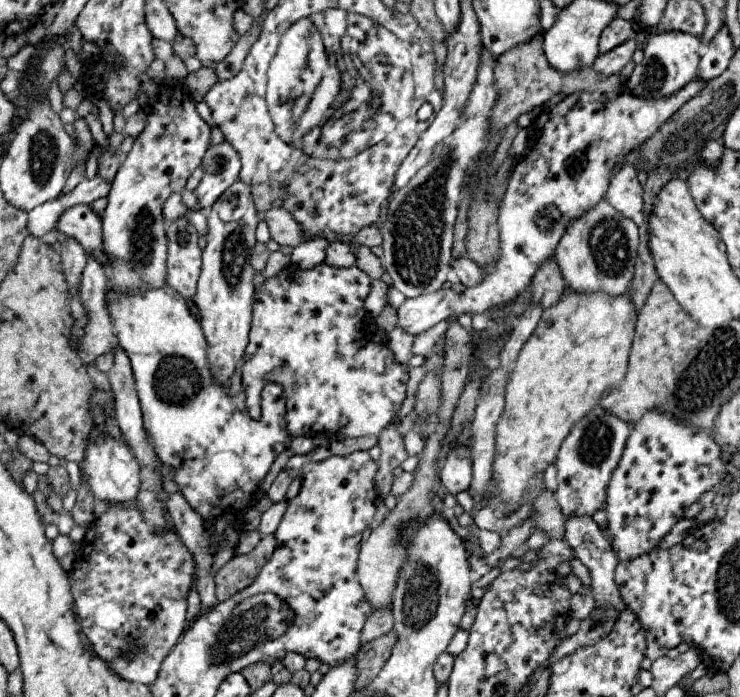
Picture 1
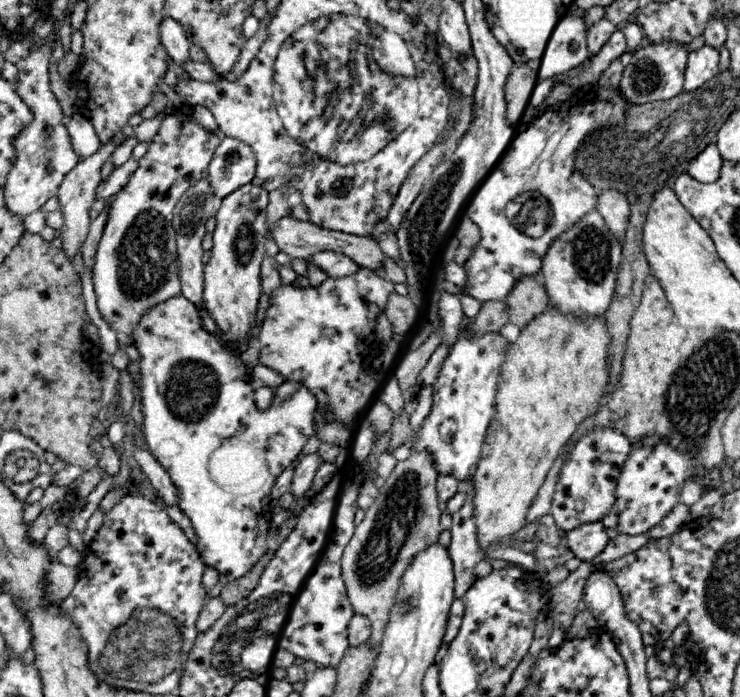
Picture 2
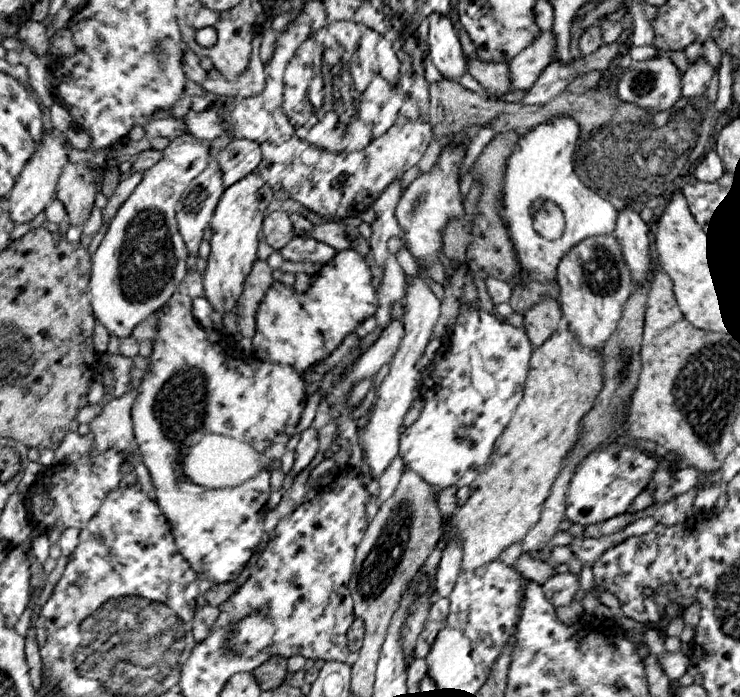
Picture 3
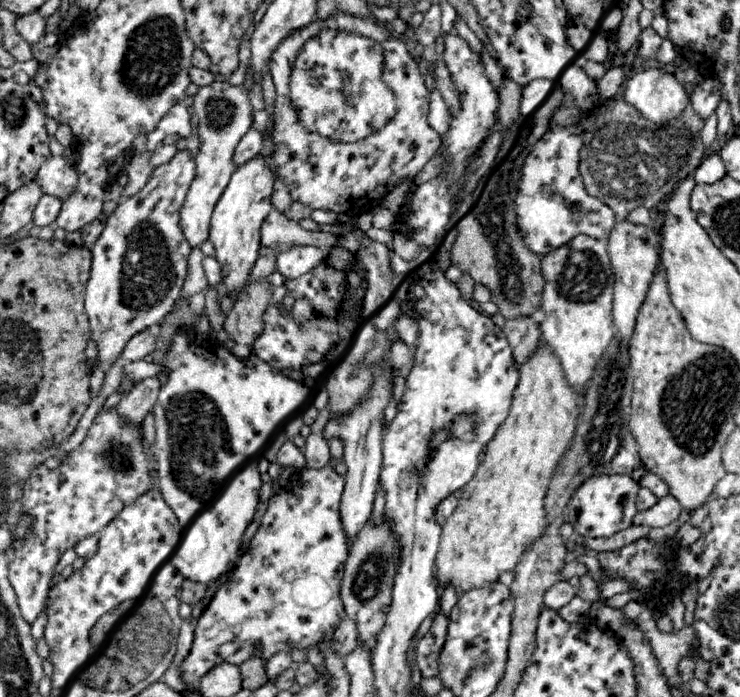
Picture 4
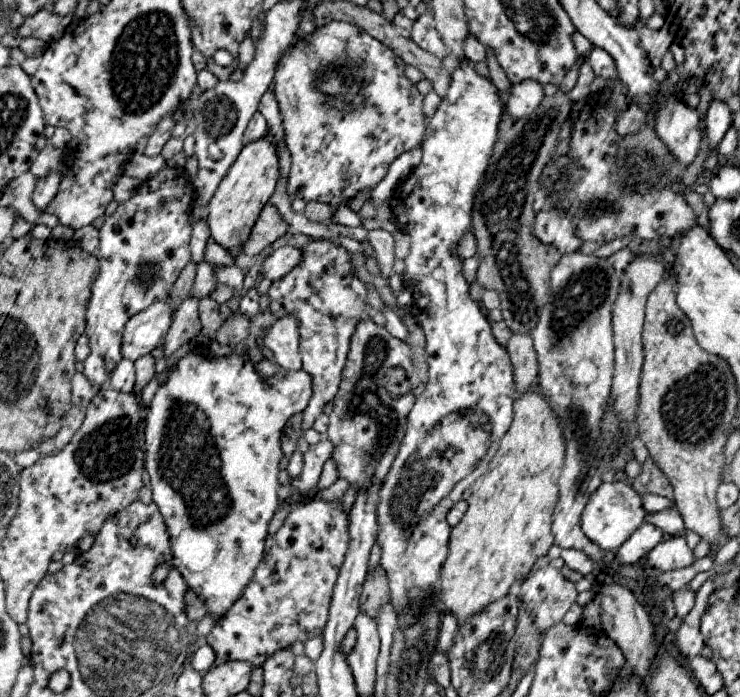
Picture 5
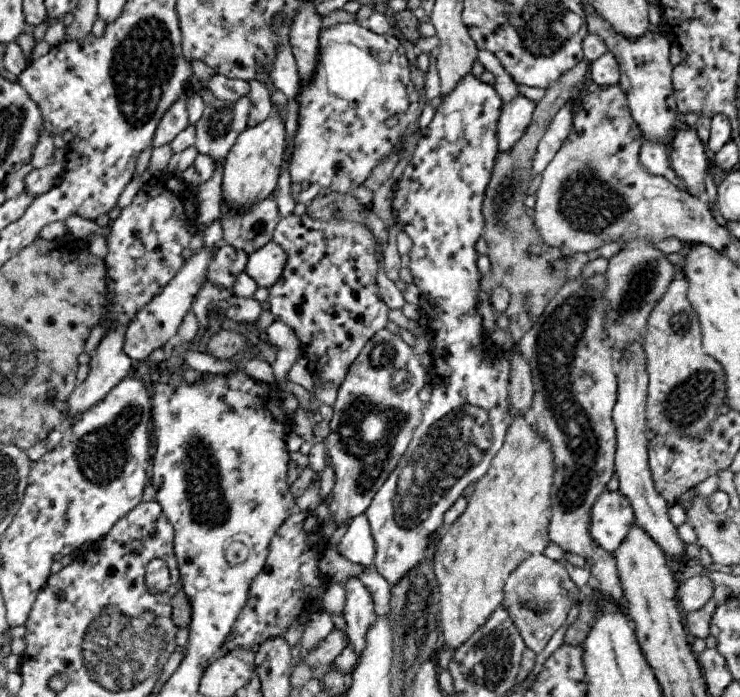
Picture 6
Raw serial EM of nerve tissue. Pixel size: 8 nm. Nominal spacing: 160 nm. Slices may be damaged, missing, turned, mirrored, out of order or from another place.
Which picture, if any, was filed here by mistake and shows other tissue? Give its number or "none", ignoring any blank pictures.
none

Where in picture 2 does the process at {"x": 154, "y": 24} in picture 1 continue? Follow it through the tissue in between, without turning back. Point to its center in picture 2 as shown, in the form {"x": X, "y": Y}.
{"x": 176, "y": 39}

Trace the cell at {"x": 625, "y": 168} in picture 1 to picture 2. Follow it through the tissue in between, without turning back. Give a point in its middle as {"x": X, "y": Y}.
{"x": 614, "y": 208}

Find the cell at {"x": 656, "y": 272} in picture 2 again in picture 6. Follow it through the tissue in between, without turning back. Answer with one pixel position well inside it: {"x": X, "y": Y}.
{"x": 734, "y": 324}

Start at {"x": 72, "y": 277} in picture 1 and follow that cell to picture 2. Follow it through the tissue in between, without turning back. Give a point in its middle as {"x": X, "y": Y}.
{"x": 78, "y": 193}

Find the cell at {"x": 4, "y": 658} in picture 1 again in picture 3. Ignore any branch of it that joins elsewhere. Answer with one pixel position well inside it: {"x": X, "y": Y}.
{"x": 14, "y": 584}

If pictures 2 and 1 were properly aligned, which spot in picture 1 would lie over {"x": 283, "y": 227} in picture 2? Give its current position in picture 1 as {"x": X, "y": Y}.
{"x": 272, "y": 222}

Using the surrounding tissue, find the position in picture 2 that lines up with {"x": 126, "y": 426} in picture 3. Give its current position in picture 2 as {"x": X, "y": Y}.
{"x": 141, "y": 430}

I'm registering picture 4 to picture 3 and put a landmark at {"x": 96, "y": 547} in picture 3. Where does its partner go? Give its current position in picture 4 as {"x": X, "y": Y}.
{"x": 114, "y": 552}

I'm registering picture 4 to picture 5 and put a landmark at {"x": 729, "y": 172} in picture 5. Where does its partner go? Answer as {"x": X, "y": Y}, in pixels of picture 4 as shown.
{"x": 722, "y": 167}

